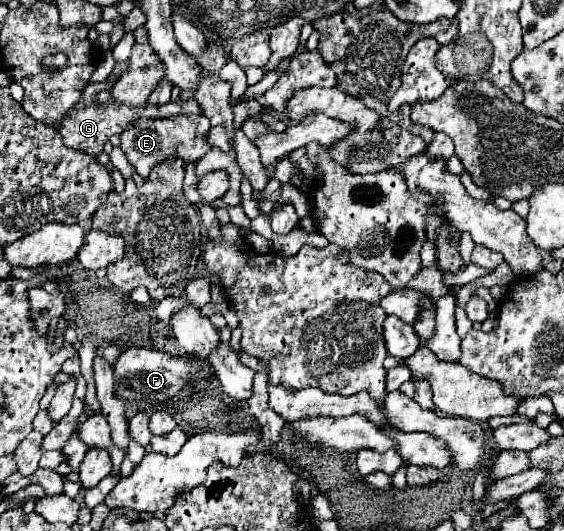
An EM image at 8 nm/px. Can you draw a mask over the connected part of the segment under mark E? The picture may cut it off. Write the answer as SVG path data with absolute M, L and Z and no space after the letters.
M184 114L176 118L138 118L120 136L120 148L124 150L128 162L136 168L136 172L142 178L146 178L150 170L162 158L168 158L168 156L178 156L184 162L198 162L206 152L210 152L208 130L210 130L210 122L202 114L194 114L194 116Z

